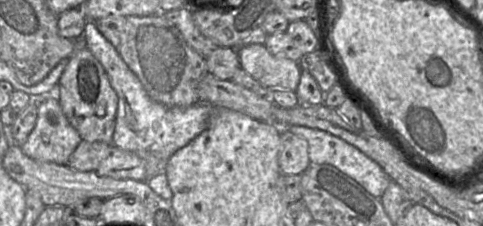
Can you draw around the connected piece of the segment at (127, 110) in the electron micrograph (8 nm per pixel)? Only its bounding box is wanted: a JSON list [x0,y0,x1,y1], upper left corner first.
[82,22,214,200]

